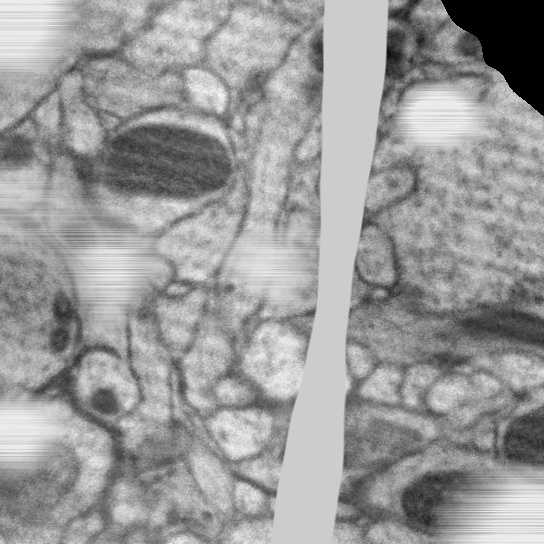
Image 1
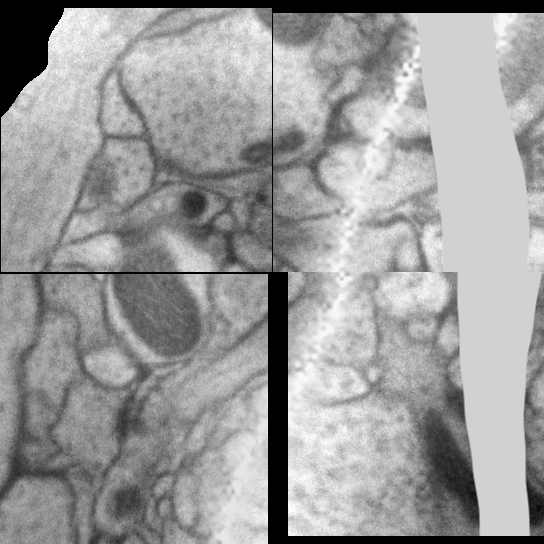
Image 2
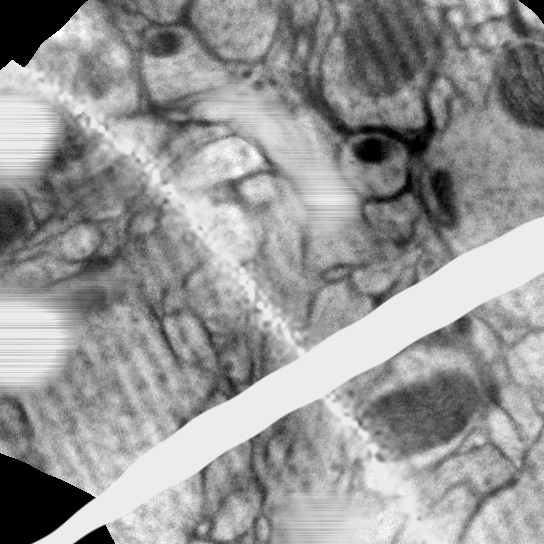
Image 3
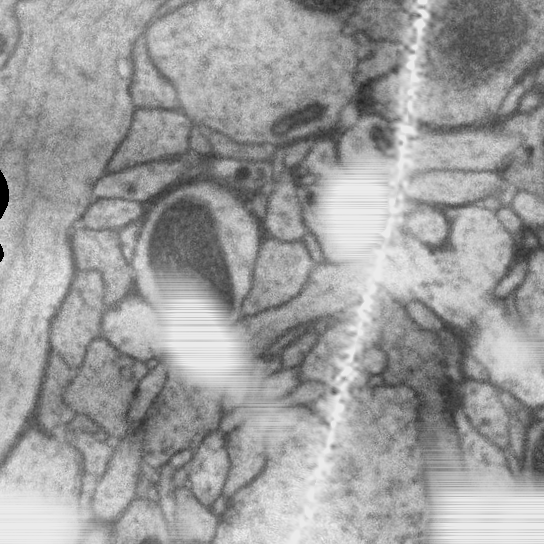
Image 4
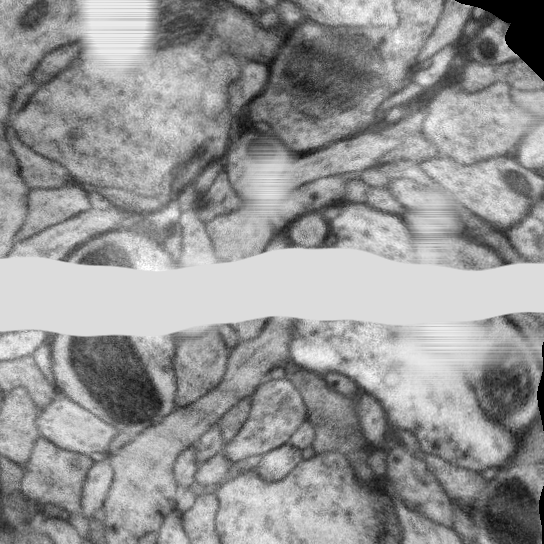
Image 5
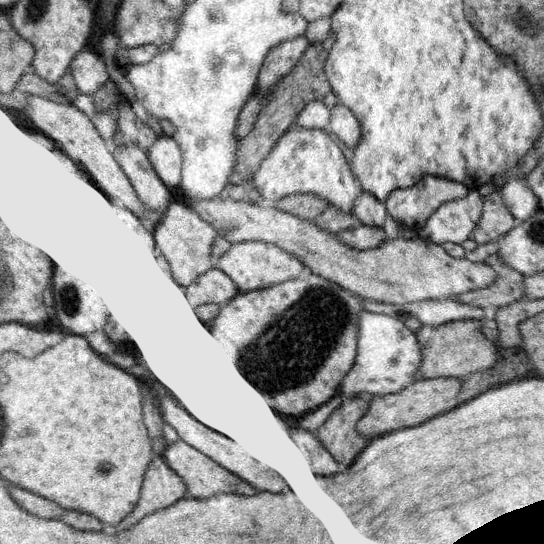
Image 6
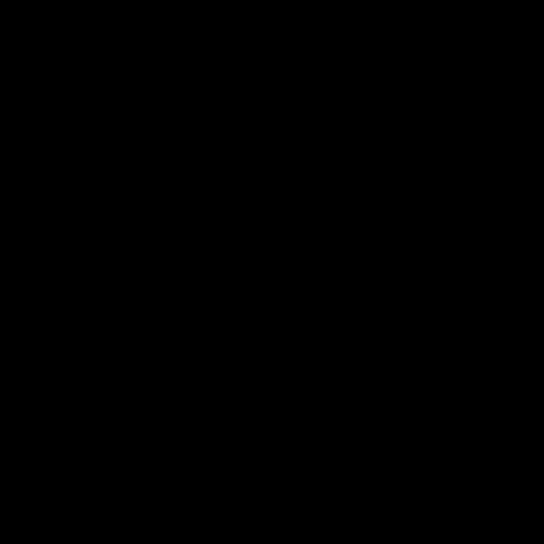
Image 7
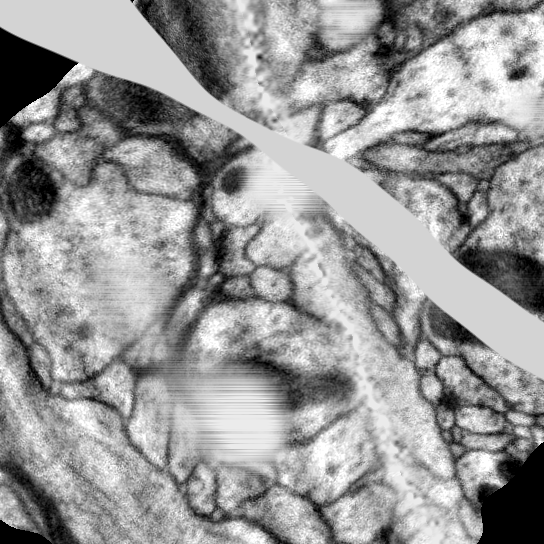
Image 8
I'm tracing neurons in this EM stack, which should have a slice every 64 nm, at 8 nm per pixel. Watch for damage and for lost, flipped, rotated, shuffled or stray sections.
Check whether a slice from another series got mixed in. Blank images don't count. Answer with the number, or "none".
none

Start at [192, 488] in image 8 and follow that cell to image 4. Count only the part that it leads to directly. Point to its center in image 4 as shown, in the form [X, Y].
[109, 215]

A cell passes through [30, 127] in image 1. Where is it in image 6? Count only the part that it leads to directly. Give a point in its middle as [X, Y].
[202, 474]

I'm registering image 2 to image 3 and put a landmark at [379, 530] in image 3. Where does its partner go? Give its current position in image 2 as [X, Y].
[82, 403]

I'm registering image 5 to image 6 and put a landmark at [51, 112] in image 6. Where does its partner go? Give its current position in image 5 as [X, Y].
[384, 145]

